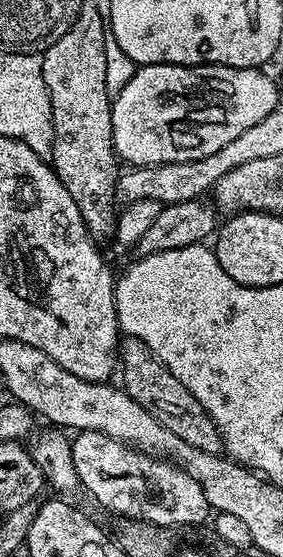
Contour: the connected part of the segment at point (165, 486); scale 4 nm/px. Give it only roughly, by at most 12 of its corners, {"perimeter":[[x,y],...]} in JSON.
{"perimeter":[[104,432],[70,447],[81,489],[114,516],[201,526],[202,485]]}

